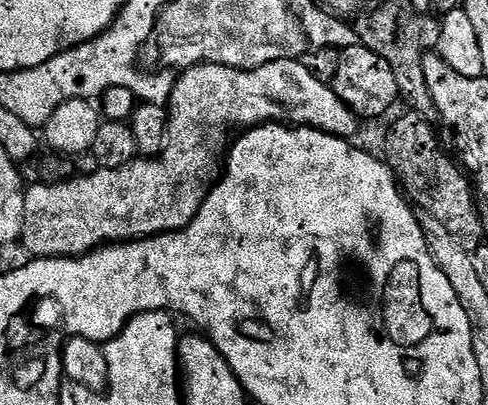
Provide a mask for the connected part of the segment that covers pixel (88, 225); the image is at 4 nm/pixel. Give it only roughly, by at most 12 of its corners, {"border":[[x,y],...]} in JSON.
{"border":[[299,60],[175,77],[158,156],[26,189],[32,257],[177,232],[227,128],[353,138]]}

